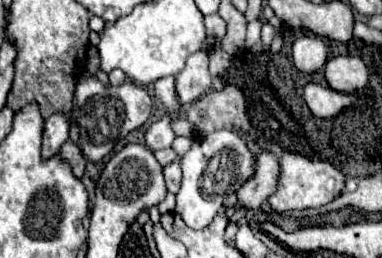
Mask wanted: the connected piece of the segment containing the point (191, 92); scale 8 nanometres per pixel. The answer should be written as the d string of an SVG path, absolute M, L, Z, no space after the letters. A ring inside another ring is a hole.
M195 52L187 58L185 68L177 74L177 96L181 104L191 104L211 90L209 52Z

